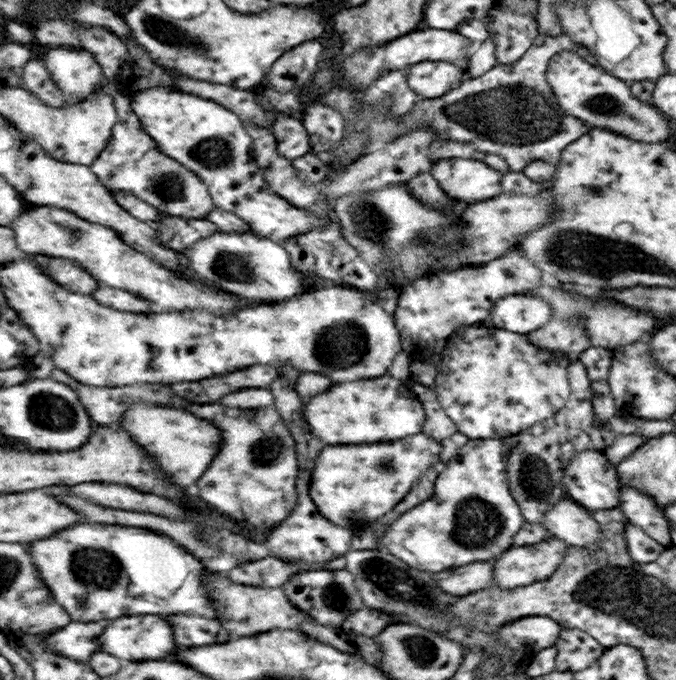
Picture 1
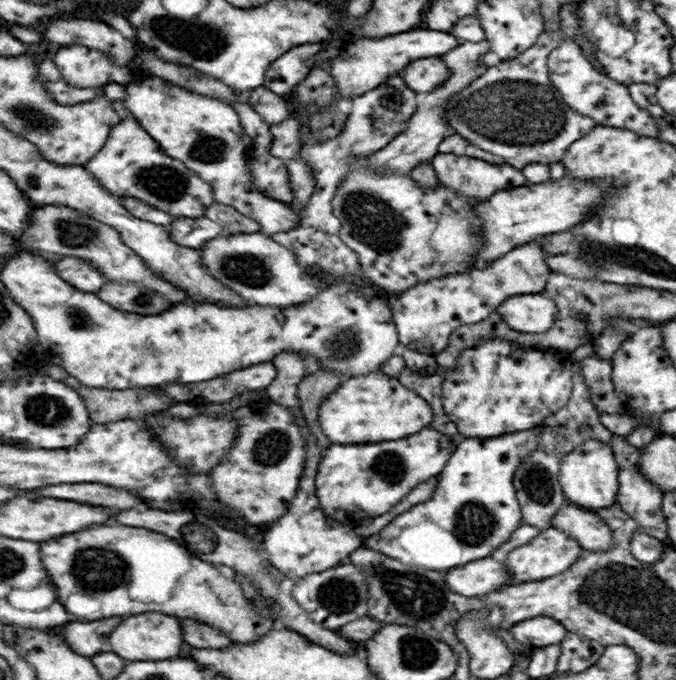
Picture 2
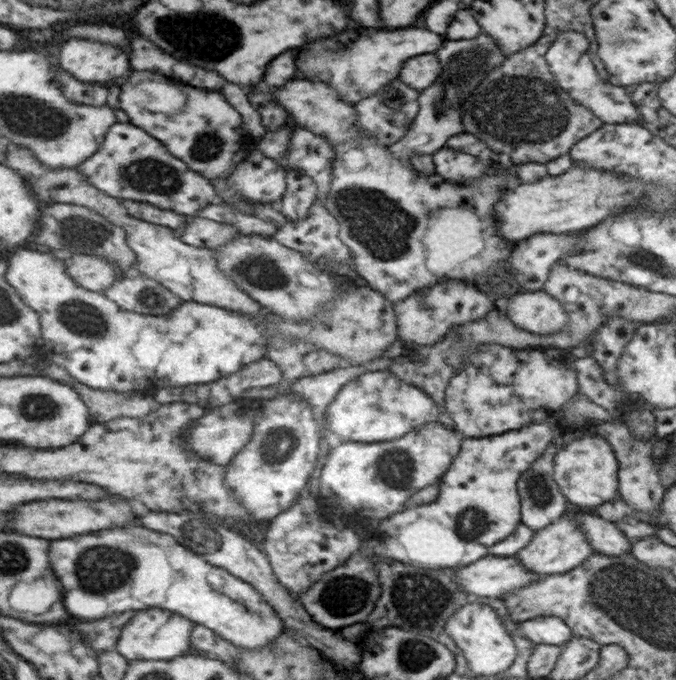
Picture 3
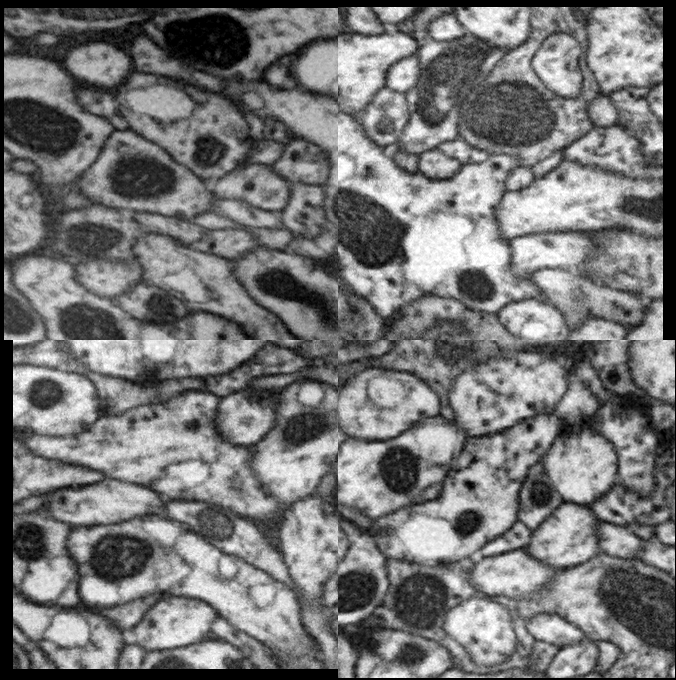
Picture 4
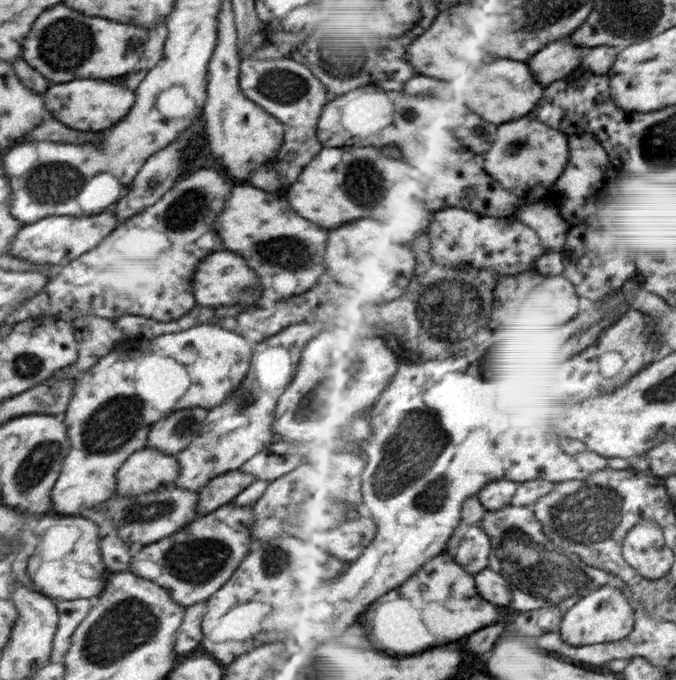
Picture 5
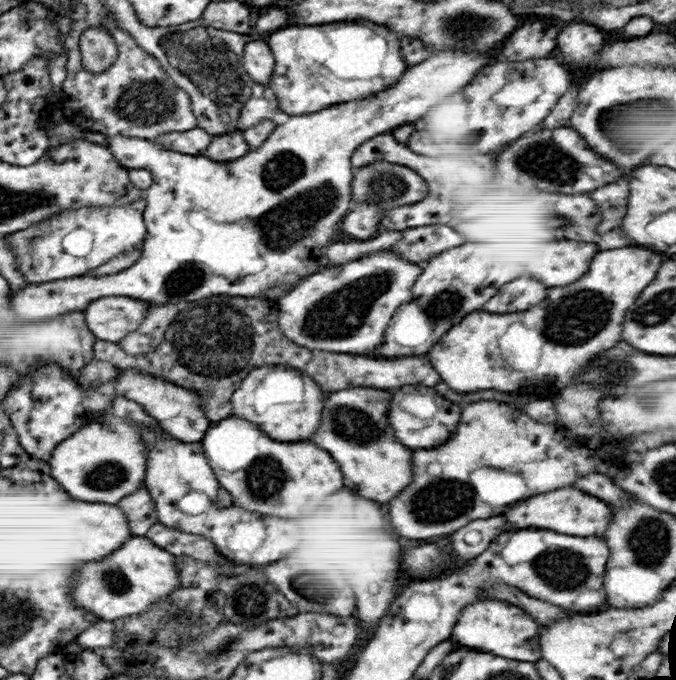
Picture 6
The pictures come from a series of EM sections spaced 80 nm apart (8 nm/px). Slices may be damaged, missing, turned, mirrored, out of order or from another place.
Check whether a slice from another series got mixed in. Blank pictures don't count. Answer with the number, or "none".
none

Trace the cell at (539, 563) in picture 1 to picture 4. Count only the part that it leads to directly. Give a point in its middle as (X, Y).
(568, 538)

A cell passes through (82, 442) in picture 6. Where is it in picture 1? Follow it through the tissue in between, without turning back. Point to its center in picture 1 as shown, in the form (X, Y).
(590, 480)

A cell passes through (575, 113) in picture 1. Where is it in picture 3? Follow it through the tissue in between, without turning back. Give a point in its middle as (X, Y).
(569, 64)

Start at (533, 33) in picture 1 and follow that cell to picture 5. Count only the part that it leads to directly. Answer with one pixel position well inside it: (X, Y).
(607, 614)

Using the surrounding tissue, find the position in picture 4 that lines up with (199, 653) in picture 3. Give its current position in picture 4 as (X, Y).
(212, 641)

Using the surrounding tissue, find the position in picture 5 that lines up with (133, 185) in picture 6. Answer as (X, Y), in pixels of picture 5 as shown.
(576, 435)

